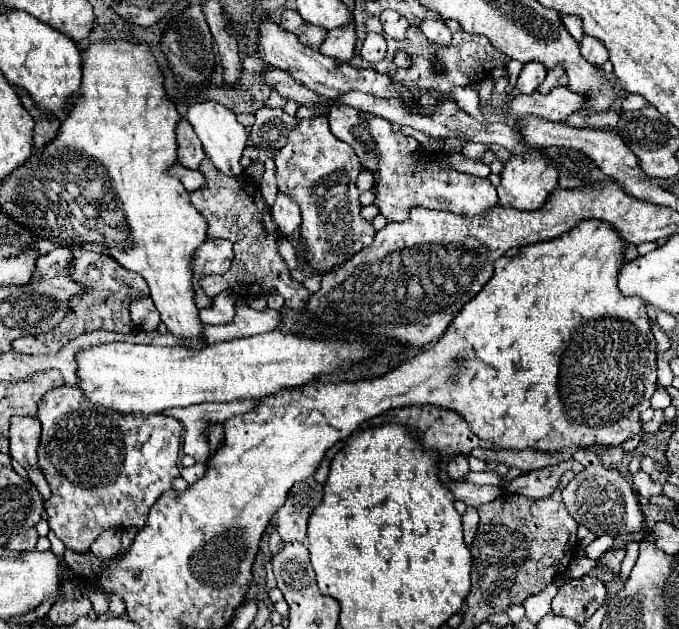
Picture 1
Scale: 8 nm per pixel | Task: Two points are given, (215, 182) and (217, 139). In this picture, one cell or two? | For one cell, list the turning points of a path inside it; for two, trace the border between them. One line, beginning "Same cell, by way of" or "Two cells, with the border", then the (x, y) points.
Two cells, with the border (207, 158), (223, 175), (228, 175), (235, 179), (239, 179), (240, 176), (244, 175)

